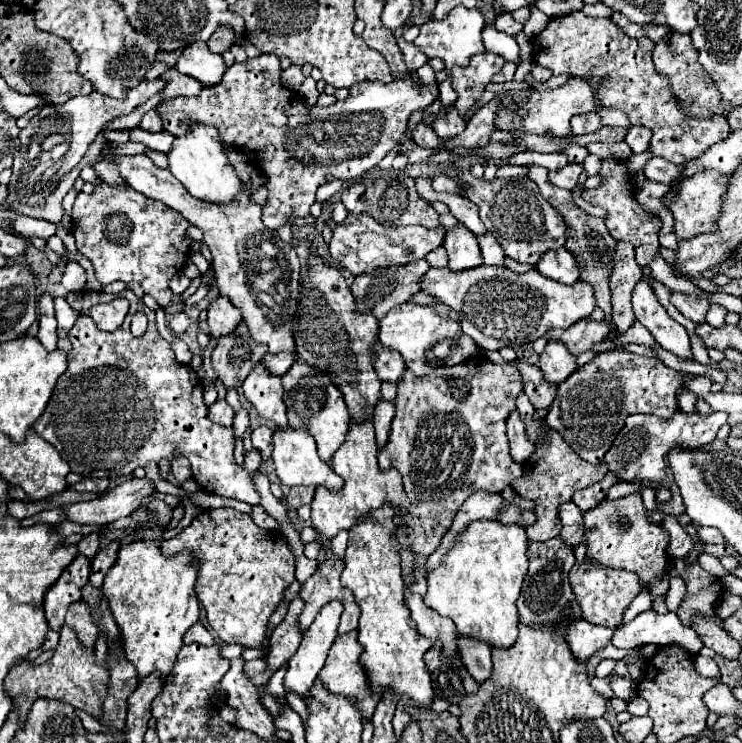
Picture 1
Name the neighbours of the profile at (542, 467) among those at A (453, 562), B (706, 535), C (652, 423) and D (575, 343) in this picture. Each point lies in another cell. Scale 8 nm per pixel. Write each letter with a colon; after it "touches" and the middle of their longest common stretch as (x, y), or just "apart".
A: touches (526, 535)
B: apart
C: touches (606, 465)
D: apart

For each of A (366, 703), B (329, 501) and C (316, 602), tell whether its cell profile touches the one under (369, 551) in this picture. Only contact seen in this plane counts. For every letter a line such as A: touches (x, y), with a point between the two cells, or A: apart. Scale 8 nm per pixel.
A: touches (363, 666)
B: touches (374, 509)
C: touches (350, 590)

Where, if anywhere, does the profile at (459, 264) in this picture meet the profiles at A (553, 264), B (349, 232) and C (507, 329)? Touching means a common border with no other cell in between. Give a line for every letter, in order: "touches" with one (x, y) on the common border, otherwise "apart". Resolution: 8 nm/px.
A: apart
B: touches (443, 238)
C: touches (464, 269)

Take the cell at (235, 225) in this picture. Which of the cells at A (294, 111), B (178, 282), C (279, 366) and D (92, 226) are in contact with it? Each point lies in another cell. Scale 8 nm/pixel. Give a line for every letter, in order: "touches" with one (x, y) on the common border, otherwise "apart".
A: touches (264, 223)
B: apart
C: touches (282, 350)
D: touches (161, 201)

